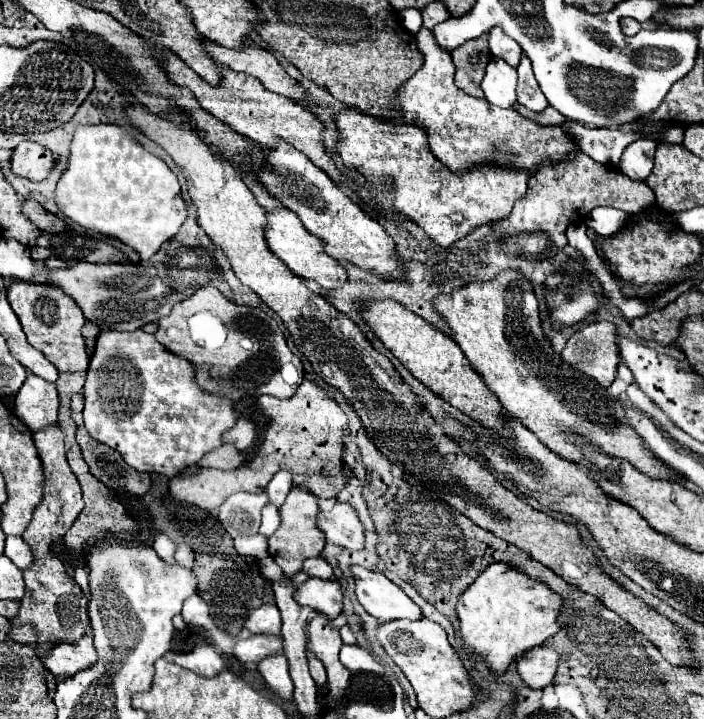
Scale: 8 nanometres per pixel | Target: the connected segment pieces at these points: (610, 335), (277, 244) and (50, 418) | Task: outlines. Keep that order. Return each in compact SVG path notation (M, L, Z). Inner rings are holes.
M595 322L575 332L561 358L571 368L593 378L599 386L607 388L617 374L617 330L611 322Z
M277 206L269 212L265 212L265 218L267 218L267 226L263 228L265 242L267 242L269 250L289 266L291 272L305 276L309 280L315 280L321 288L339 288L347 280L345 268L325 252L321 240L317 240L313 234L305 232L305 228L295 212L287 210L283 206Z
M33 372L27 374L25 384L15 396L15 414L33 432L57 422L59 396L53 382L47 382Z

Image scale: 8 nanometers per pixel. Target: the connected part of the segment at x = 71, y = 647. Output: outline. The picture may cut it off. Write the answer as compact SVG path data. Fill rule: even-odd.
M85 634L75 644L57 642L49 654L39 654L47 670L59 678L71 678L77 672L97 664L97 650L93 646L93 634Z

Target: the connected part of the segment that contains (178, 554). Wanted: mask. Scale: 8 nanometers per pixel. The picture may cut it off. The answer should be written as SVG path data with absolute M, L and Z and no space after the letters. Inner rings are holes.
M181 543L178 545L174 557L179 566L183 566L187 570L193 568L195 553L187 544Z

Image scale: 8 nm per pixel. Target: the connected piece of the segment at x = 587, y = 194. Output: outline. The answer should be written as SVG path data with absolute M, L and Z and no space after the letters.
M577 152L569 164L553 164L553 168L541 168L541 172L535 172L527 184L527 194L515 202L513 212L501 224L491 226L491 234L499 242L513 236L545 234L551 240L549 250L543 252L545 258L555 256L567 246L565 230L571 222L581 222L585 218L583 212L591 212L597 206L613 206L633 216L655 202L655 194L645 182L635 182L619 170L597 164L583 152Z

